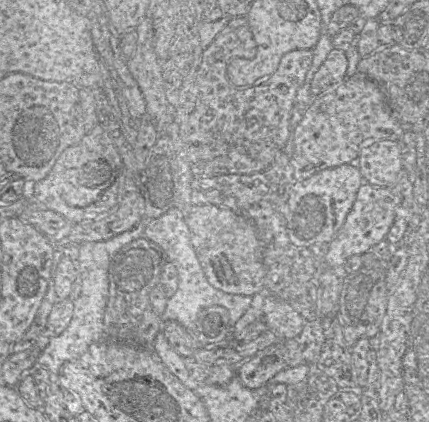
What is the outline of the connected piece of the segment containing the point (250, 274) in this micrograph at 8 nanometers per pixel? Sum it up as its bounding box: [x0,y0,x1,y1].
[185,205,267,296]

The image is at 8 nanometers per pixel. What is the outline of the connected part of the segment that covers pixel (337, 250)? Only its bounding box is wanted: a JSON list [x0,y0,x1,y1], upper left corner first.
[323,182,403,267]

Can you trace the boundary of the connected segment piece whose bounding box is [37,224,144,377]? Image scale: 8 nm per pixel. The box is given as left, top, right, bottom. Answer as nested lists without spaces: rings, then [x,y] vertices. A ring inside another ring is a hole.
[[[140,224],[109,240],[85,242],[78,246],[79,257],[76,265],[82,279],[82,288],[79,297],[74,301],[71,321],[60,335],[49,339],[37,359],[37,365],[47,369],[53,377],[58,375],[64,364],[79,358],[92,344],[106,339],[104,337],[104,315],[109,295],[108,268],[110,260],[123,246],[142,237],[144,237],[143,224]]]

